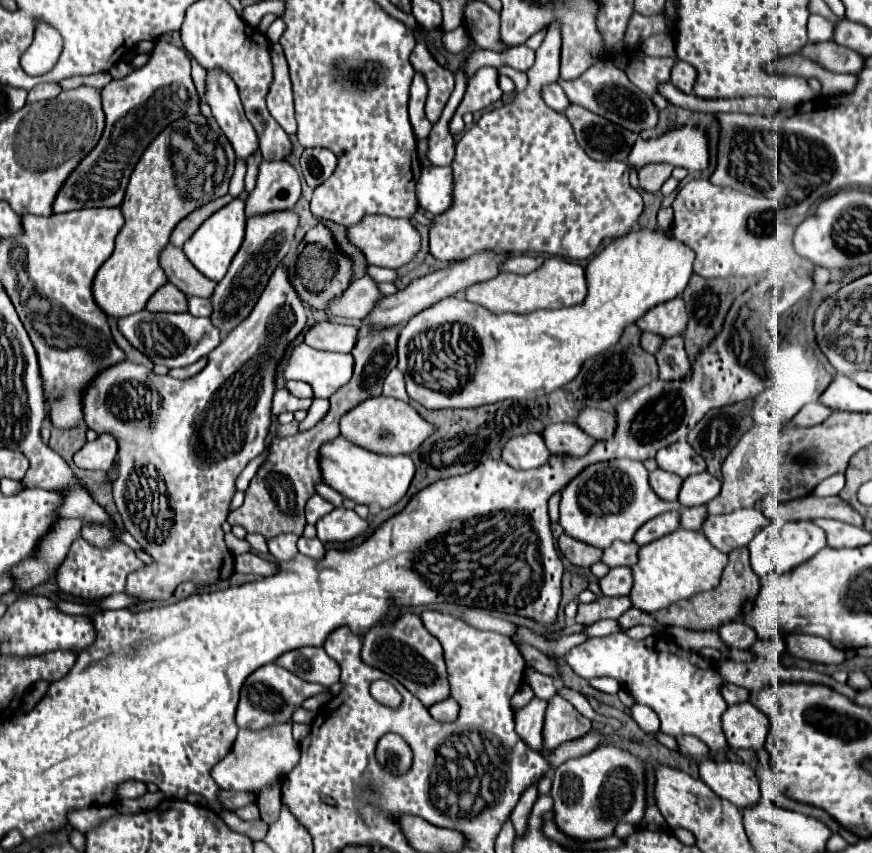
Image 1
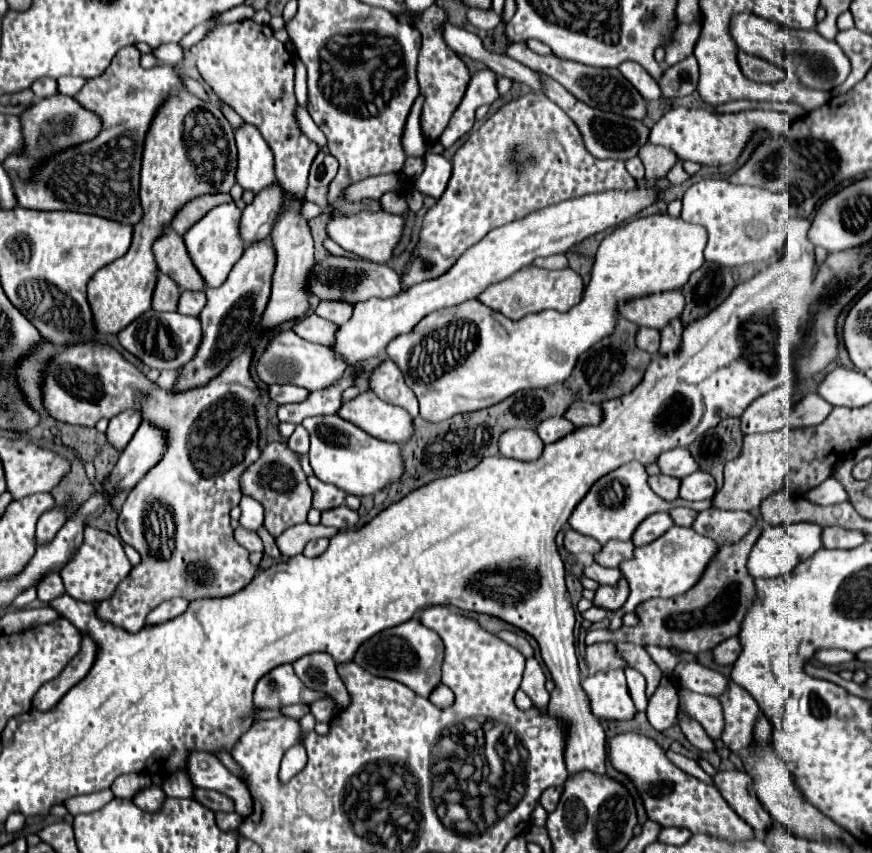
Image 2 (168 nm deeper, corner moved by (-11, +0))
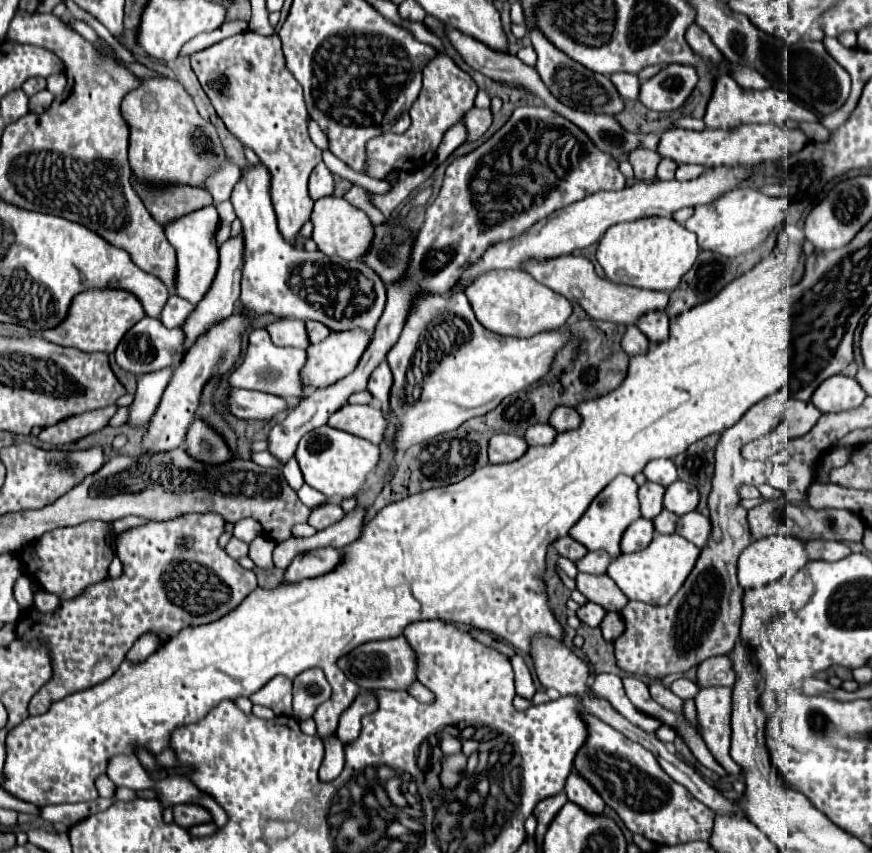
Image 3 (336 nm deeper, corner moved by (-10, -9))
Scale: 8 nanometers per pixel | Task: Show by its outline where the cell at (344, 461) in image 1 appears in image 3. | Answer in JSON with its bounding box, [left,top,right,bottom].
[296,425,380,499]

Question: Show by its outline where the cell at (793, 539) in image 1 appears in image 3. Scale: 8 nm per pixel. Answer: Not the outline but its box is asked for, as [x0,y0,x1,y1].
[738,535,810,589]

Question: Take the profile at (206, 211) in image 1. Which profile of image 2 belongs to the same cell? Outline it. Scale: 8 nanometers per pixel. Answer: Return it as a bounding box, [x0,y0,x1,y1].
[171,194,231,234]

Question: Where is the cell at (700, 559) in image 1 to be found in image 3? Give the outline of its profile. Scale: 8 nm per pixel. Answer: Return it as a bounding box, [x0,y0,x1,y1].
[608,535,700,605]

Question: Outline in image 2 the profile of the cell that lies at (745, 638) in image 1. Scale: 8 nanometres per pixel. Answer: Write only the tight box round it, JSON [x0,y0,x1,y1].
[713,638,741,666]

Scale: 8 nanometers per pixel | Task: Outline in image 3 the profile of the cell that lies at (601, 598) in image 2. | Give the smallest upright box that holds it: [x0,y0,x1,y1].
[578,603,606,627]

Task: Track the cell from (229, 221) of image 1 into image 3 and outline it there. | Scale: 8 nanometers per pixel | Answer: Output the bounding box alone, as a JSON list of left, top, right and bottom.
[164,207,220,303]

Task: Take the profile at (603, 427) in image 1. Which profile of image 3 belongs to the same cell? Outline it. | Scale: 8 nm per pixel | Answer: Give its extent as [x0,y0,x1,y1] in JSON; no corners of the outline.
[548,407,580,431]

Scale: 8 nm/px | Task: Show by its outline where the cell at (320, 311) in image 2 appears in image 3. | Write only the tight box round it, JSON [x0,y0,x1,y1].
[306,321,330,343]

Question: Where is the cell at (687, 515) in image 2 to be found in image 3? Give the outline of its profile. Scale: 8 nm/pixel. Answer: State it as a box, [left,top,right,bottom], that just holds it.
[654,509,678,533]

